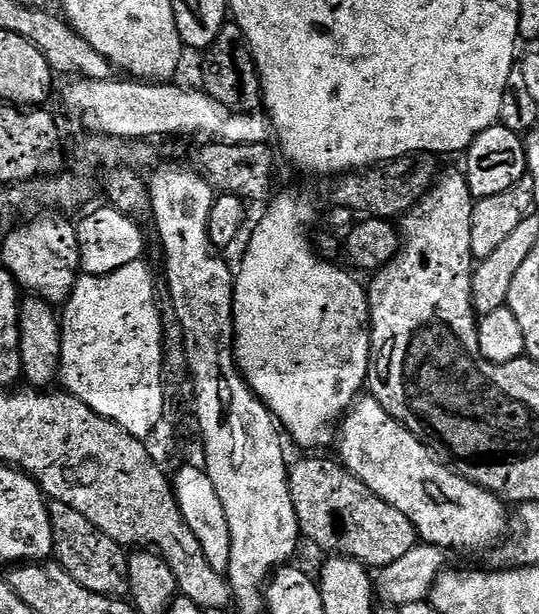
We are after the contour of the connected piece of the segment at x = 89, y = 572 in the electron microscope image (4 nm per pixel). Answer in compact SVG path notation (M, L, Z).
M58 501L49 505L53 557L75 583L95 594L124 598L129 591L129 560L124 546L115 543L110 536L103 535L79 511Z

